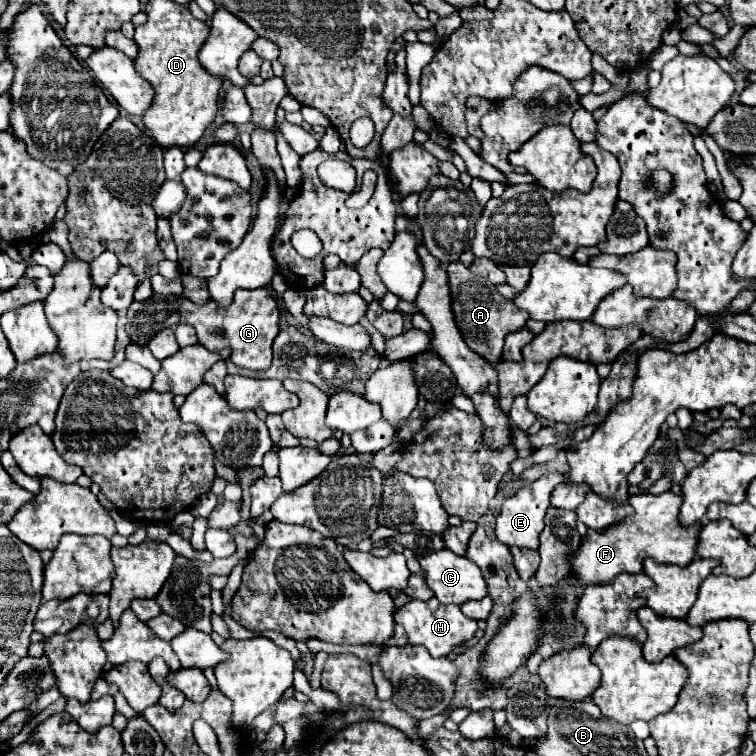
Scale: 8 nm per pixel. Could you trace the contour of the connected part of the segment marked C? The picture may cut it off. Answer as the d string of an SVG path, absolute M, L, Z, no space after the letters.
M443 548L439 552L431 552L419 558L419 562L425 570L425 580L429 588L435 592L435 598L439 598L441 604L465 604L469 600L483 600L485 596L489 596L487 582L483 580L481 570L465 556L457 556L447 548Z

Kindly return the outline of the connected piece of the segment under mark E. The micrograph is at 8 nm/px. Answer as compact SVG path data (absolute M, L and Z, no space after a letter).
M549 472L545 476L541 476L539 480L523 486L521 490L517 490L511 498L507 498L501 506L501 512L497 516L497 538L501 542L505 542L507 546L519 546L519 548L531 548L537 550L539 548L539 534L545 526L545 512L549 508L549 496L553 492L553 488L557 484L565 482L565 476L559 472Z

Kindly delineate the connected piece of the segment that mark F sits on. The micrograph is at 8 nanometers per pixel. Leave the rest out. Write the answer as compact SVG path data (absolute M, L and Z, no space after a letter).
M663 492L657 496L655 494L631 496L629 502L635 514L629 516L629 520L615 524L613 528L609 528L609 532L589 532L583 538L579 552L575 552L573 556L573 572L581 582L581 588L587 588L587 584L609 582L621 572L637 574L641 572L645 558L677 566L691 564L695 558L695 548L703 524L697 522L691 526L681 526L679 522L681 500L683 498L673 492Z

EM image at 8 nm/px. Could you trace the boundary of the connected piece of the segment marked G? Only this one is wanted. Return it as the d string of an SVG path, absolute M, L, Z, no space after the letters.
M267 288L237 292L229 308L213 308L213 304L209 302L197 306L185 298L179 298L179 306L181 320L197 330L199 344L203 344L207 350L221 350L229 346L233 350L229 360L237 366L249 370L267 370L271 366L271 344L279 334L281 310L277 306L277 300Z

